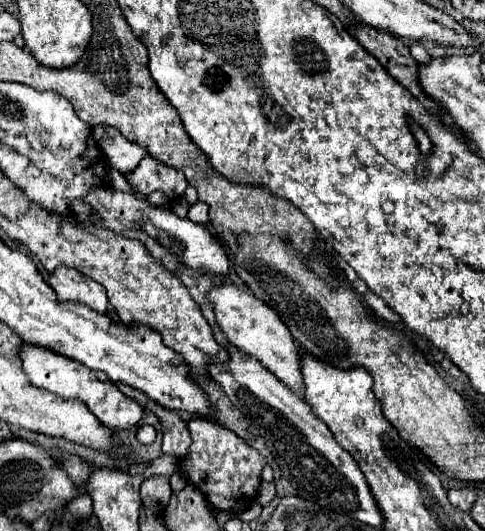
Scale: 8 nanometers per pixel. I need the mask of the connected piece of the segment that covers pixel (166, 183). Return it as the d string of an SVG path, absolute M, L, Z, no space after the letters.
M151 155L143 157L133 171L125 173L125 177L127 177L127 183L135 189L135 193L143 197L147 197L153 191L163 191L169 199L175 199L175 197L181 197L189 185L181 171L169 165L163 165Z

